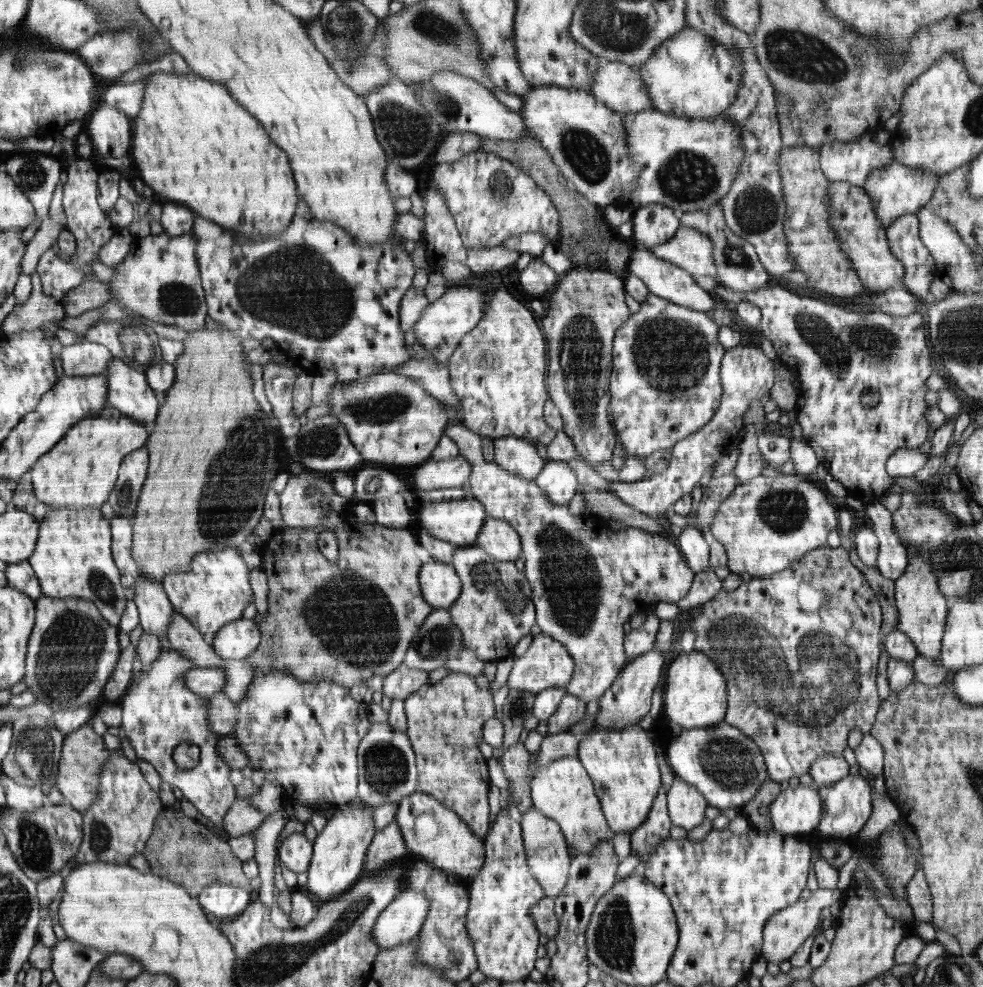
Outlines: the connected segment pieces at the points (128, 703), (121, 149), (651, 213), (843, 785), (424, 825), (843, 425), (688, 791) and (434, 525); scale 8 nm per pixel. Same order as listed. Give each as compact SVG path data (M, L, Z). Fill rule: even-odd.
M173 648L163 650L158 661L148 668L142 668L141 678L132 680L127 692L117 702L122 714L121 727L118 729L124 732L138 759L152 764L162 781L180 789L183 798L228 836L224 824L226 813L234 800L234 784L228 780L230 764L225 762L219 751L222 735L214 734L207 726L208 700L193 694L185 686L185 674L194 666ZM186 743L194 743L199 748L200 761L192 769L182 769L173 758L176 748Z
M101 102L88 120L86 133L95 150L104 158L122 158L133 148L132 131L125 112Z
M653 204L641 207L631 218L632 243L649 251L671 241L681 228L681 219L669 207Z
M848 775L832 785L816 787L822 800L822 818L817 831L827 838L846 840L858 835L872 812L874 788L860 775Z
M417 791L411 796L399 800L396 821L401 827L402 838L406 848L435 868L451 875L455 880L468 883L472 876L486 864L485 841L482 836L474 833L469 823L454 813L450 807L438 802L433 795Z
M719 284L715 295L719 299L723 299L724 302L728 300L736 303L748 301L753 302L754 305L760 308L762 321L758 328L762 331L762 336L772 340L772 344L776 349L777 358L800 383L795 410L797 422L799 422L802 427L803 440L814 449L819 462L828 469L828 473L840 480L848 492L856 493L856 497L860 498L860 500L865 504L878 503L878 500L891 492L891 485L896 483L896 480L888 475L886 471L888 458L890 458L892 453L896 452L899 448L918 449L923 442L926 442L926 440L930 438L930 424L928 424L928 420L926 420L926 409L928 406L926 405L925 394L928 391L928 388L926 387L926 379L930 374L932 374L933 369L930 361L930 350L926 345L926 328L924 328L924 316L922 311L914 312L903 318L890 318L890 320L894 322L892 328L890 328L890 332L894 332L894 336L900 338L900 340L898 340L898 346L896 346L896 354L890 352L890 354L882 356L882 326L870 326L870 328L864 328L864 326L860 326L860 324L852 324L852 312L850 312L850 310L836 308L836 306L807 304L804 296L791 293L788 289L783 287L762 287L762 290L738 292L730 287ZM868 396L870 396L870 400L876 398L876 402L864 404L862 400L868 398Z
M676 776L669 793L670 818L673 818L674 826L687 831L700 826L706 816L704 810L708 808L704 798L696 787Z
M474 496L460 500L451 499L450 502L428 502L422 504L418 519L414 525L416 528L424 528L434 538L450 542L456 548L466 547L466 544L477 542L482 528L487 520L485 507Z

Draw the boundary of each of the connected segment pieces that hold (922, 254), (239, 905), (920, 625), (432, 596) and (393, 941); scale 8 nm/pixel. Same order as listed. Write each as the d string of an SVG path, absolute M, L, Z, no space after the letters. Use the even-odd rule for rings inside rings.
M906 214L894 220L894 222L890 222L886 232L890 253L894 254L904 266L901 286L908 290L910 294L918 296L921 300L929 297L931 294L929 290L930 283L936 276L937 267L933 255L929 253L926 246L920 241L919 220L916 214Z
M223 877L218 881L204 887L198 896L201 907L212 918L219 918L220 920L232 919L240 916L246 911L248 906L248 892L244 888L232 886L223 881Z
M923 553L908 560L904 574L895 580L895 605L898 610L898 630L908 635L914 642L917 655L924 656L926 660L941 662L942 636L946 618L948 616L948 600L940 592L938 578L926 555Z
M428 559L421 570L422 594L430 606L447 610L461 596L463 584L451 563Z
M406 889L398 893L373 926L374 942L378 942L381 950L386 950L415 938L426 920L428 907L430 902L422 892Z

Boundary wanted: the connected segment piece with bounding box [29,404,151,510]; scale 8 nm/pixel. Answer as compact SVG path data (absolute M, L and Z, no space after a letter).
M106 404L105 409L77 422L50 453L36 461L29 471L36 498L52 509L100 509L116 488L121 462L146 445L150 433L144 423Z

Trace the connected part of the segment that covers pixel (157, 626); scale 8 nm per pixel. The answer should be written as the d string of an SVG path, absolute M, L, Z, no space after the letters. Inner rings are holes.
M135 574L134 602L138 609L143 632L158 636L166 636L168 626L172 622L175 608L167 597L163 584L156 580L148 580L142 574Z

